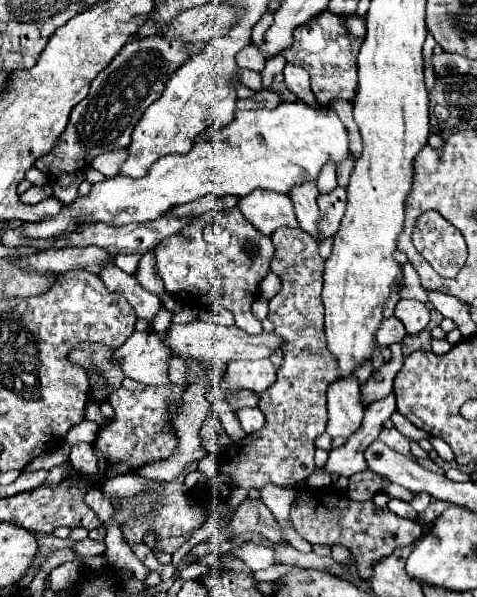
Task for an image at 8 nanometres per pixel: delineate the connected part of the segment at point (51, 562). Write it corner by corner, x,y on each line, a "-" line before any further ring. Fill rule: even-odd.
64,548
51,552
43,563
43,572
49,574
54,568
66,562
76,559
75,553
70,548

